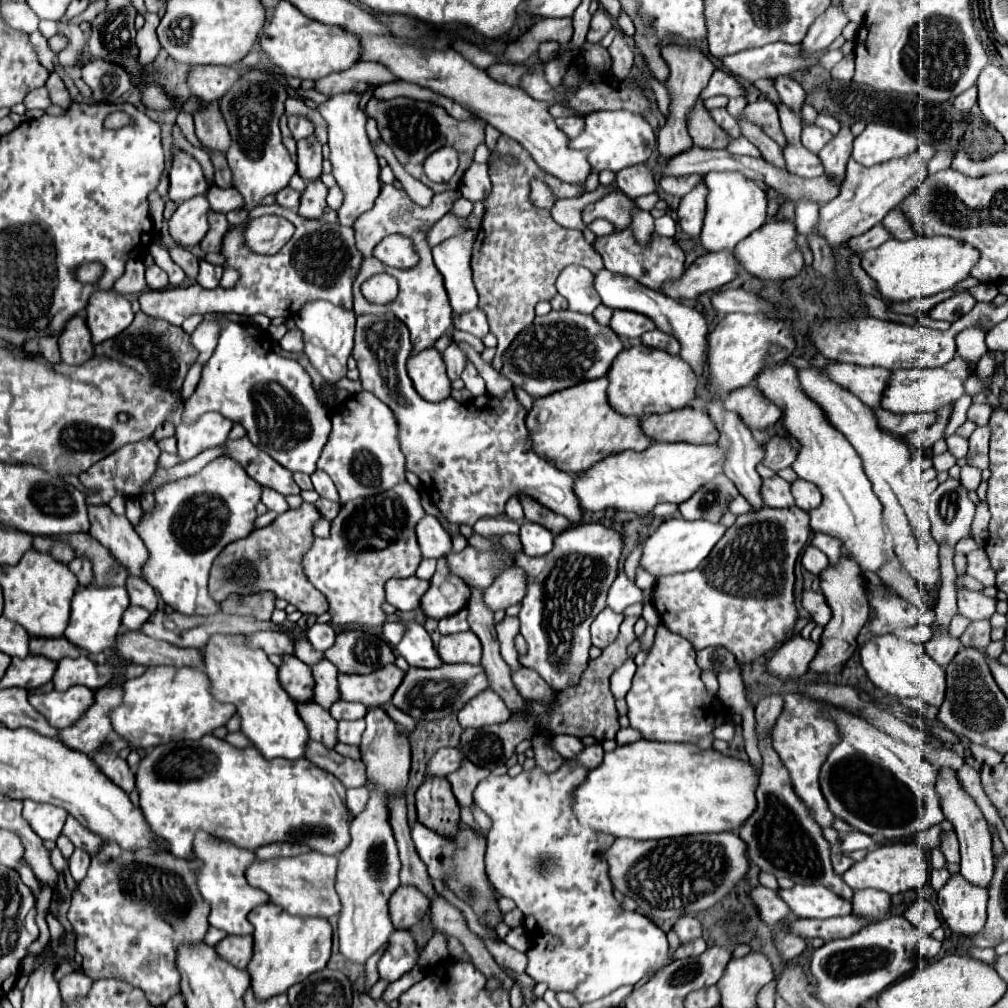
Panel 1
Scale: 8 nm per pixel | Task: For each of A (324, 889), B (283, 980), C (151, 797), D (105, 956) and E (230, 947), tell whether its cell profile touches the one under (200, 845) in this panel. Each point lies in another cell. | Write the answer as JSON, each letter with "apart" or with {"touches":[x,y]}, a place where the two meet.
{"A":{"touches":[253,885]},"B":{"touches":[251,911]},"C":{"touches":[218,839]},"D":{"touches":[198,890]},"E":{"touches":[239,934]}}

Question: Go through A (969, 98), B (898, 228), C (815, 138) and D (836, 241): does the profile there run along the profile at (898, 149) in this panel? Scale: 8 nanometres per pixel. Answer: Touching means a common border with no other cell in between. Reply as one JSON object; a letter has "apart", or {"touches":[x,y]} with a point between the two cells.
{"A":"apart","B":"apart","C":"apart","D":{"touches":[881,162]}}

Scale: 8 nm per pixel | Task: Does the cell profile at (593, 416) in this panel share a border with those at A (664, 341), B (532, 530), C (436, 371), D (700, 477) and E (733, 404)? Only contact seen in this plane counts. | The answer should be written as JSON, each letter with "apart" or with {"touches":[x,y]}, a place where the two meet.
{"A":"apart","B":"apart","C":"apart","D":{"touches":[609,455]},"E":"apart"}

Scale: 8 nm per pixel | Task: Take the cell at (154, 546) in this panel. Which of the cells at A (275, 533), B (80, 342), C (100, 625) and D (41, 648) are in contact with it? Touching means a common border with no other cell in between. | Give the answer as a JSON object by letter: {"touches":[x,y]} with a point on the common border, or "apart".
{"A":{"touches":[214,560]},"B":"apart","C":"apart","D":"apart"}

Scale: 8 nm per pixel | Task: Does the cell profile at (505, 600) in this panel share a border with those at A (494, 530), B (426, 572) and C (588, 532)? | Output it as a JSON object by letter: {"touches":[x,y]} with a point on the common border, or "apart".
{"A":"apart","B":"apart","C":{"touches":[526,580]}}

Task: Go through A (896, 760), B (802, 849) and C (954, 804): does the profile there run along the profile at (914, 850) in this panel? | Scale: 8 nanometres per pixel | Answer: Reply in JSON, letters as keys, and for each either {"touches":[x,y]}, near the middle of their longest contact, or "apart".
{"A":{"touches":[897,840]},"B":{"touches":[847,883]},"C":"apart"}

